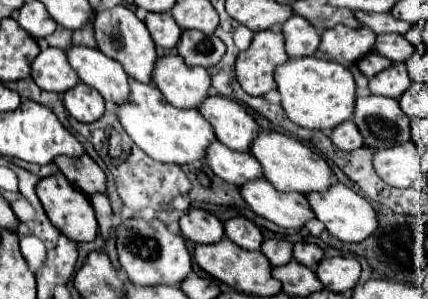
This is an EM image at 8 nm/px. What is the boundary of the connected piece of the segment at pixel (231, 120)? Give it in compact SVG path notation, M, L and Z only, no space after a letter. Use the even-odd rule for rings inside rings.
M209 95L203 99L199 113L211 123L217 141L235 151L249 151L257 135L257 123L243 105L221 95Z

